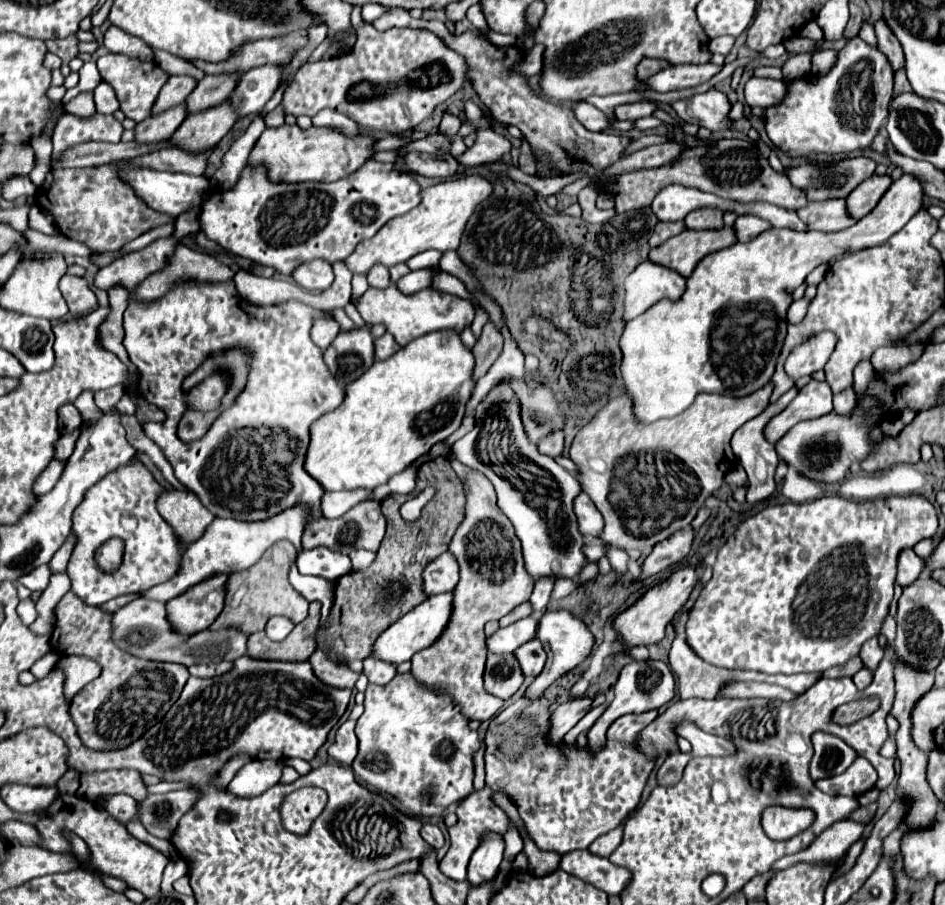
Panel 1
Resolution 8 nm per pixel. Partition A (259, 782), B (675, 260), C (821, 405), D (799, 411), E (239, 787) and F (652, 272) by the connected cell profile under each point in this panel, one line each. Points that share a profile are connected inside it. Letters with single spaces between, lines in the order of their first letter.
A E
B
C D
F

